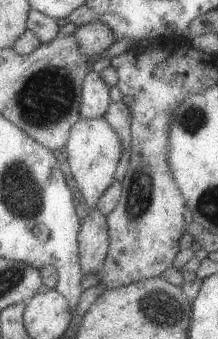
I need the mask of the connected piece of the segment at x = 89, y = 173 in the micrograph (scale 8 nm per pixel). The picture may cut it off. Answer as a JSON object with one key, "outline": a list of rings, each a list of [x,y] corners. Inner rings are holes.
{"outline":[[[104,117],[98,119],[79,119],[71,126],[68,139],[64,146],[64,154],[73,180],[79,190],[82,202],[90,209],[95,209],[97,200],[105,189],[113,184],[117,161],[122,154],[119,137],[107,124]]]}

